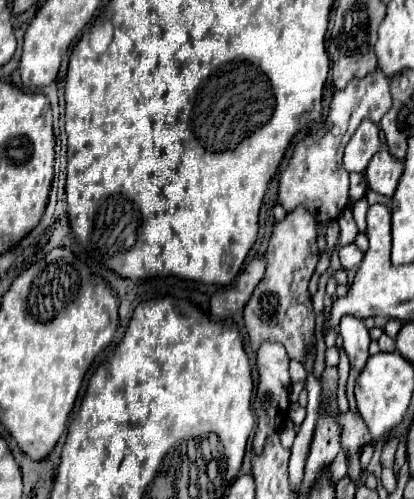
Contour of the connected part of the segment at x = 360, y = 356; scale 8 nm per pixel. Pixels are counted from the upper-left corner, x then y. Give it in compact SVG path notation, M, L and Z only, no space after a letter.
M344 316L340 322L340 336L344 340L344 350L350 358L350 366L356 368L356 372L360 374L370 356L368 354L370 336L364 326L364 320L358 320L354 316Z

